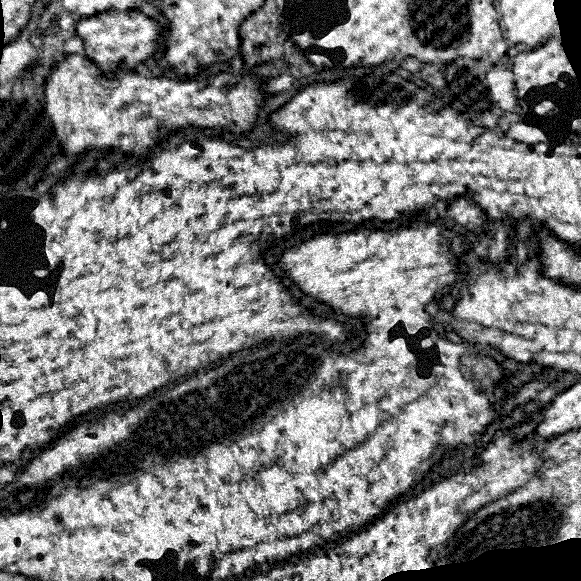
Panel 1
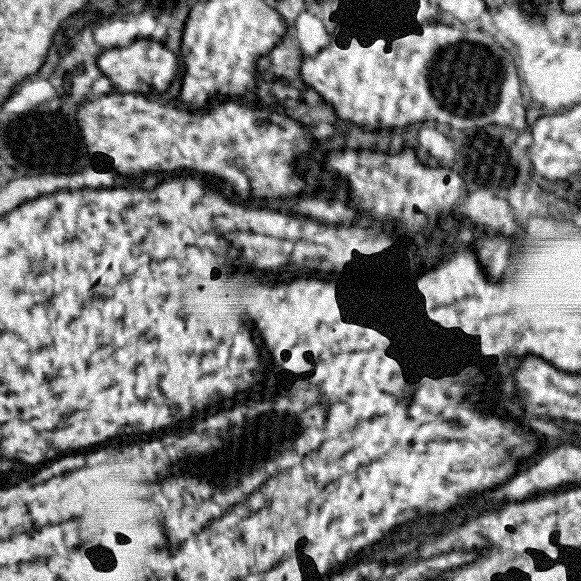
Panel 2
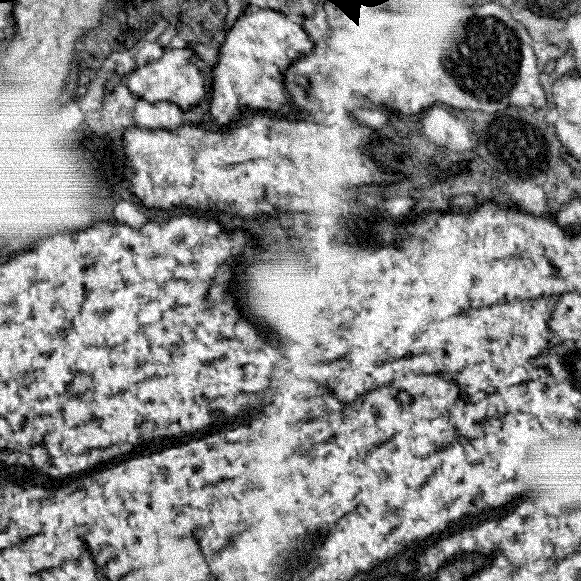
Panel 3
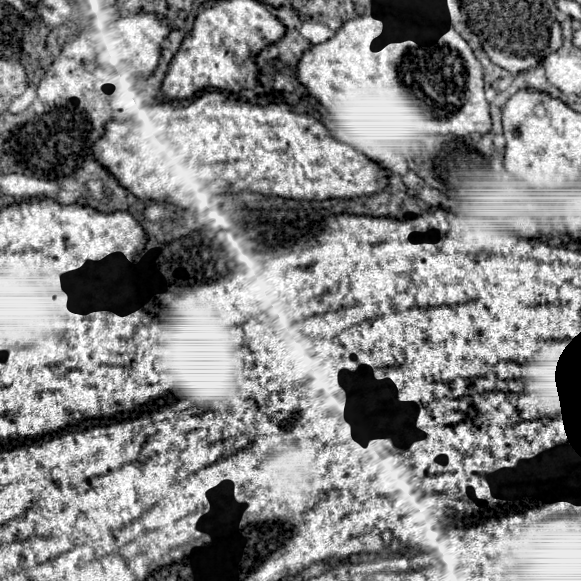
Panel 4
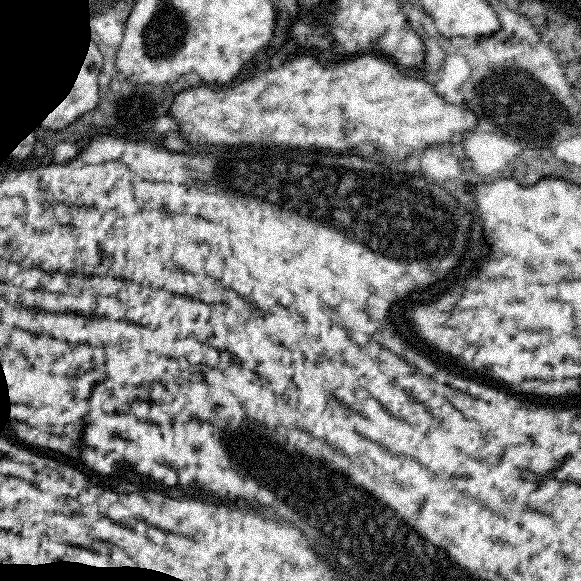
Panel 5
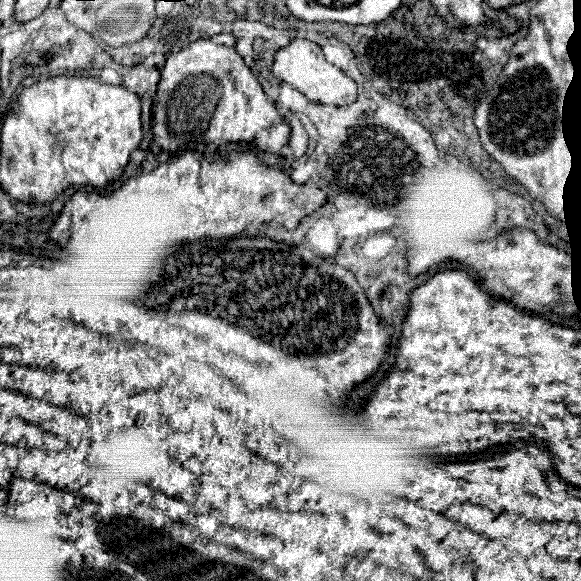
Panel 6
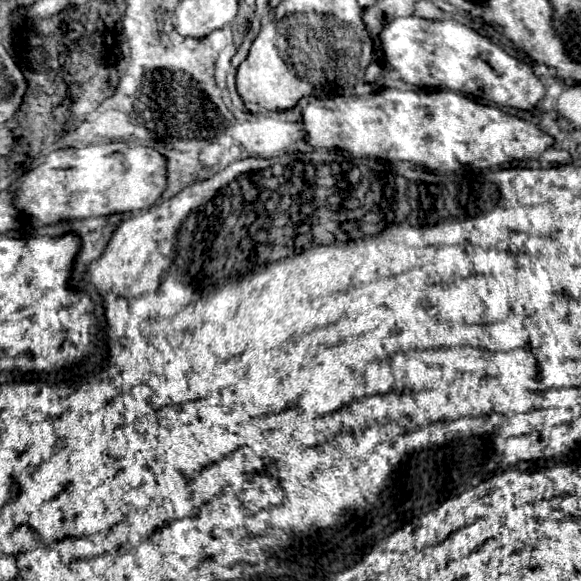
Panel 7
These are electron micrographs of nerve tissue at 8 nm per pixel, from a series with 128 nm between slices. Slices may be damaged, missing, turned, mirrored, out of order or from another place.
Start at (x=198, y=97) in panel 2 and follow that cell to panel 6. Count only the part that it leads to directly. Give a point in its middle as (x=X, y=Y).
(x=209, y=89)

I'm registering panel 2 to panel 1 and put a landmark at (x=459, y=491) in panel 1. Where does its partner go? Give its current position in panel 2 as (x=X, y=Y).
(x=418, y=552)

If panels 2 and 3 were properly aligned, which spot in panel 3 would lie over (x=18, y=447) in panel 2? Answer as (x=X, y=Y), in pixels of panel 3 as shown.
(x=45, y=465)

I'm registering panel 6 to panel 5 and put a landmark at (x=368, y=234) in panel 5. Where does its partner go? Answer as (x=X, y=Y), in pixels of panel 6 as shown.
(x=265, y=324)

